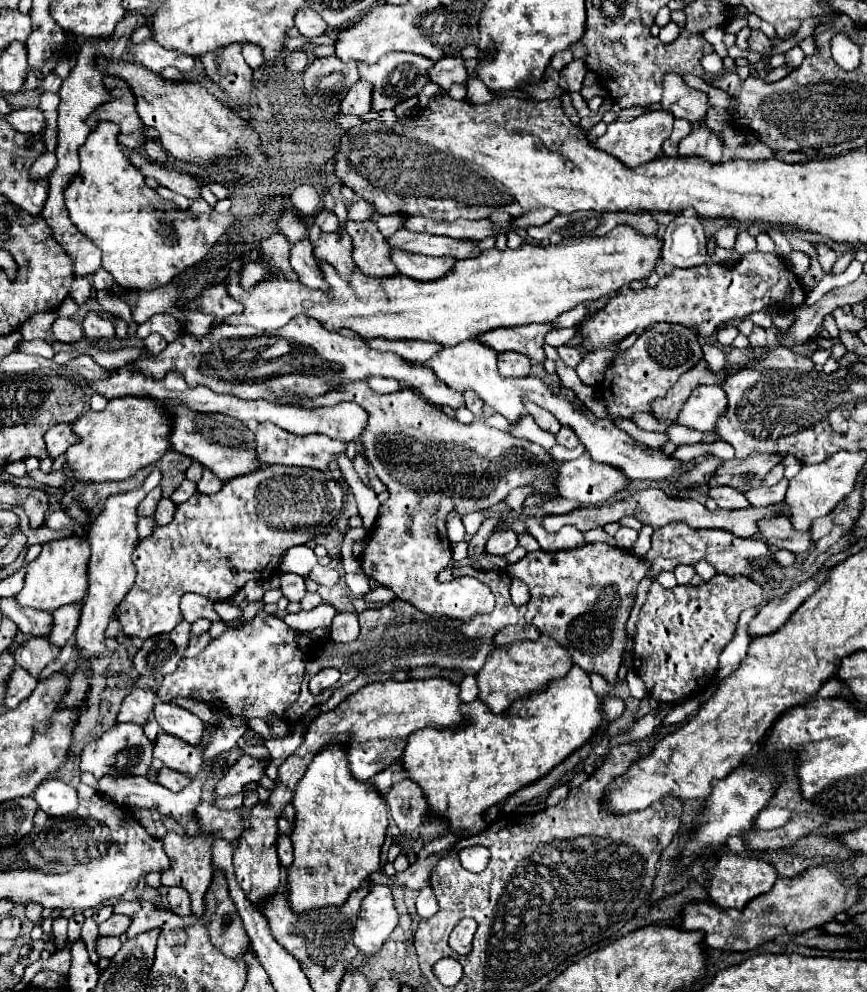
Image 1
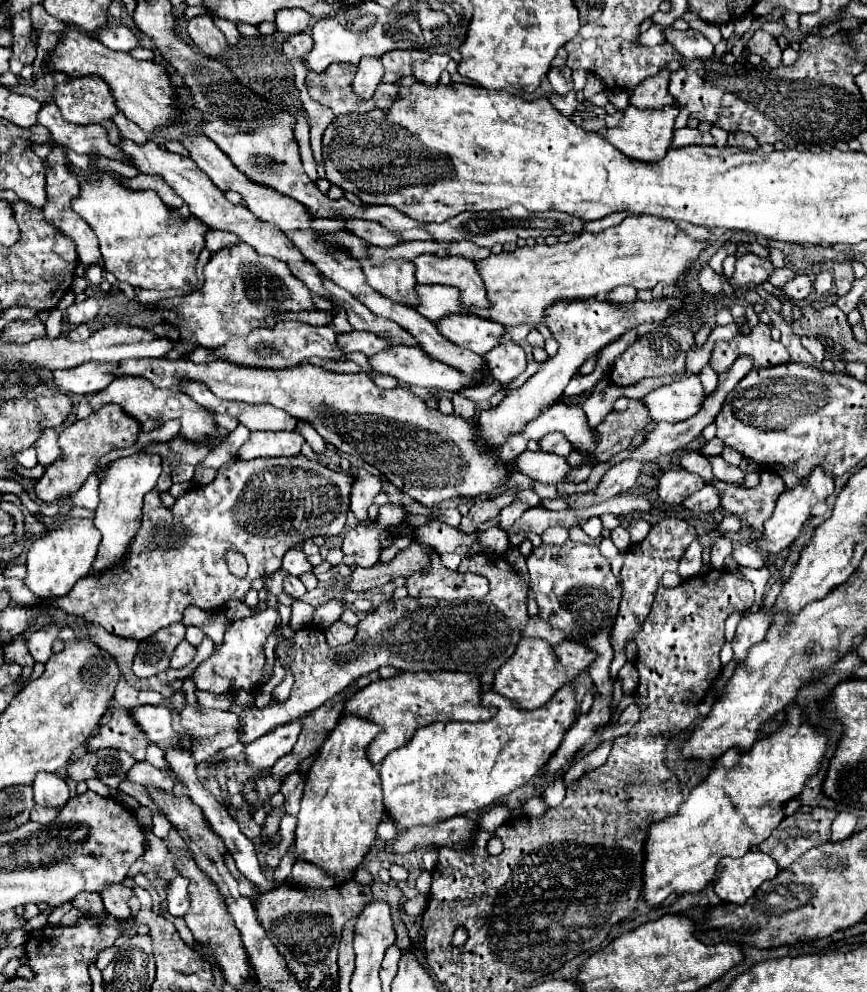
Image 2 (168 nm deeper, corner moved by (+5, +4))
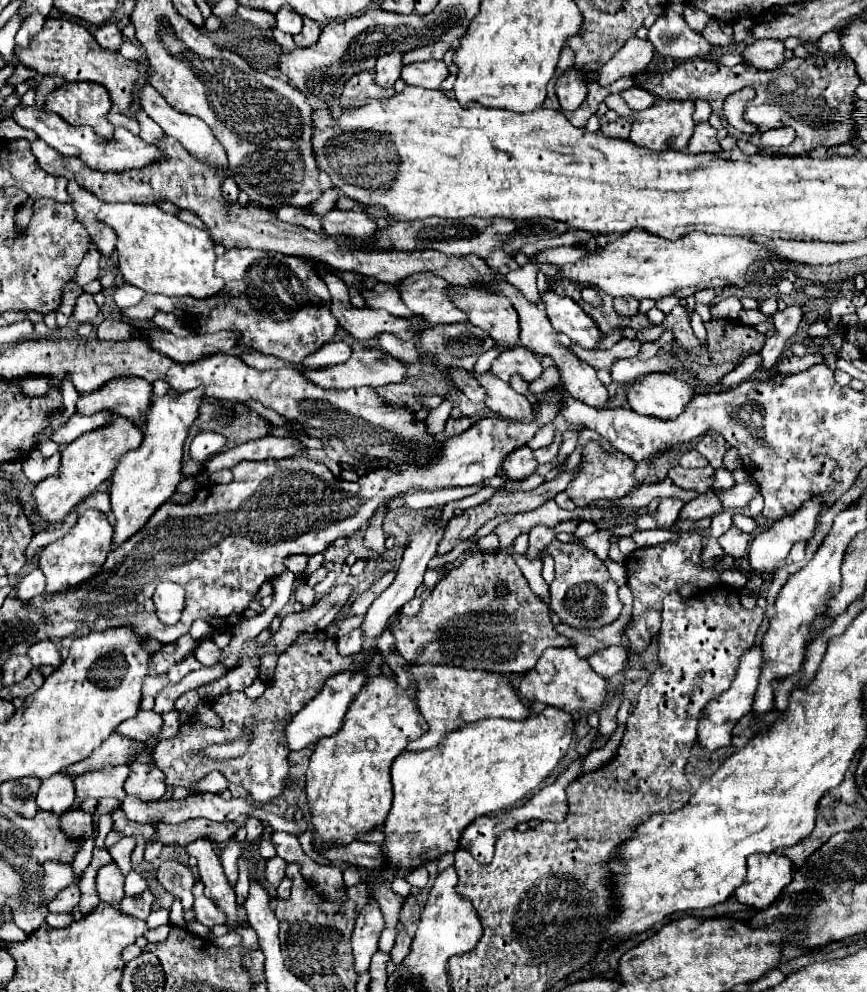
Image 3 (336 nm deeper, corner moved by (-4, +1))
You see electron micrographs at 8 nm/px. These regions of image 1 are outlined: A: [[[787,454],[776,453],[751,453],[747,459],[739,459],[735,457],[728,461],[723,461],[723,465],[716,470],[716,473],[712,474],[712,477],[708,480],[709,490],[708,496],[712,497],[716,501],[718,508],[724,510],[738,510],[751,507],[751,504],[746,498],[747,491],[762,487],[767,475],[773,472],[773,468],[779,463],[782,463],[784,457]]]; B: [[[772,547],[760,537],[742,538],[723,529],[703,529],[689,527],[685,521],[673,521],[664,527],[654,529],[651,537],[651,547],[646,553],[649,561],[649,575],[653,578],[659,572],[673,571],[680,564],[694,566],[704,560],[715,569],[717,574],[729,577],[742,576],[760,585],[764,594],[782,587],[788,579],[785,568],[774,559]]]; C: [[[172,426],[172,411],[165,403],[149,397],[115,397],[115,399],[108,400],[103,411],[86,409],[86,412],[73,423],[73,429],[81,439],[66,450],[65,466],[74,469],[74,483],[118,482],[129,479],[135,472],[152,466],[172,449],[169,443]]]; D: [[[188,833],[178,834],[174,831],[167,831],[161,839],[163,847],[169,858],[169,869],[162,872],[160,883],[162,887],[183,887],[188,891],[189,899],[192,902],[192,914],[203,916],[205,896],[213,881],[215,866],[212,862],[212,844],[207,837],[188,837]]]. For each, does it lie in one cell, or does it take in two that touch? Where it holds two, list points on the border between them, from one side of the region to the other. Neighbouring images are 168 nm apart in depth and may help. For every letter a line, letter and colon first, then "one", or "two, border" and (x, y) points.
A: two, border (709, 488), (726, 485), (744, 493)
B: one
C: one
D: one

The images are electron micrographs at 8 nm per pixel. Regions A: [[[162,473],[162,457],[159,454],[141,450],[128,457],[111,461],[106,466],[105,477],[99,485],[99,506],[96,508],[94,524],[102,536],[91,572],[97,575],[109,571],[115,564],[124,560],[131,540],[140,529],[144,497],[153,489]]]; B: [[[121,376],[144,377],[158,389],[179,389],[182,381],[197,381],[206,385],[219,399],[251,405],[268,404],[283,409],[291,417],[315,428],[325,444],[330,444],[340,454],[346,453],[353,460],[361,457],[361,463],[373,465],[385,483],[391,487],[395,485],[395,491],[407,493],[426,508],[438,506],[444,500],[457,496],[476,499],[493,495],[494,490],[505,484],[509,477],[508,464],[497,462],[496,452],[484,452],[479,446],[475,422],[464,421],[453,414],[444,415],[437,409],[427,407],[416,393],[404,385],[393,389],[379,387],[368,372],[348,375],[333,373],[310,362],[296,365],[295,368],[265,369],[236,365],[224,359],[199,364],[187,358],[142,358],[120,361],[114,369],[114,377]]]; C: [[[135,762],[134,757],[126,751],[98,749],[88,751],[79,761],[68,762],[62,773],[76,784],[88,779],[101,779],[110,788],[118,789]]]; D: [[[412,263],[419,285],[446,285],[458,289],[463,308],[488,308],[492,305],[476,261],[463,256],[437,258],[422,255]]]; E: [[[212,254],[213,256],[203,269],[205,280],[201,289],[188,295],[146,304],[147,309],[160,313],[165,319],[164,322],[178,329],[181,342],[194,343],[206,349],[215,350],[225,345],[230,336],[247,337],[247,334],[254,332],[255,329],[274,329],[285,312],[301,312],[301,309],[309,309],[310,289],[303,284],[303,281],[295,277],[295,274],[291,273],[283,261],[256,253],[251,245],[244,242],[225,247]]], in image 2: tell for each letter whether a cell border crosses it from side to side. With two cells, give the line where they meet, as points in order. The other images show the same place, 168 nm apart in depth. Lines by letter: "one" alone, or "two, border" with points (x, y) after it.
A: one
B: one
C: one
D: one
E: one

